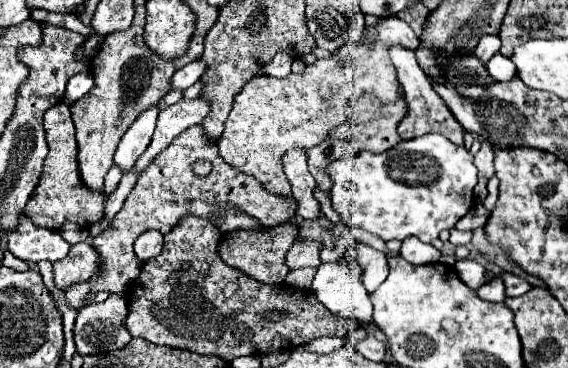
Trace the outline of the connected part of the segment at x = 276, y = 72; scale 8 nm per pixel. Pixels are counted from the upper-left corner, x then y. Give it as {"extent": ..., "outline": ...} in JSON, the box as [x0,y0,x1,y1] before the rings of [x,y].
{"extent":[264,52,292,76],"outline":[[[276,52],[276,56],[264,66],[264,74],[270,76],[288,76],[290,74],[290,66],[292,66],[292,56],[286,52]]]}

